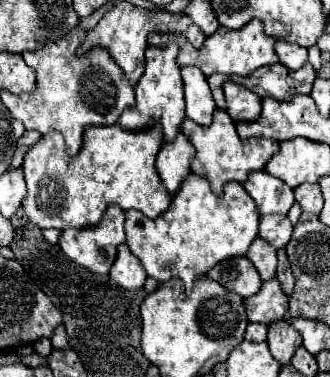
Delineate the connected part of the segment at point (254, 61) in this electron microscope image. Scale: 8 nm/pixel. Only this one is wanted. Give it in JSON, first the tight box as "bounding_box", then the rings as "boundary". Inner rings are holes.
{"bounding_box":[149,19,279,77],"boundary":[[[253,19],[251,23],[247,23],[243,29],[239,31],[229,31],[229,29],[219,29],[217,33],[213,33],[211,37],[205,39],[201,51],[197,49],[189,49],[189,53],[182,53],[182,36],[175,34],[174,37],[169,37],[169,33],[151,33],[149,35],[149,45],[151,47],[165,47],[165,41],[175,41],[179,45],[179,53],[177,55],[177,65],[185,67],[185,65],[195,65],[203,71],[205,77],[213,75],[213,73],[225,73],[225,75],[241,75],[247,77],[249,73],[253,73],[255,69],[263,67],[263,65],[273,65],[279,61],[273,45],[275,39],[263,33],[263,25],[261,21]],[[187,61],[187,63],[185,63]],[[191,61],[191,63],[189,63]]]}

